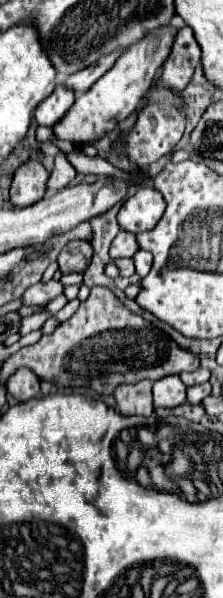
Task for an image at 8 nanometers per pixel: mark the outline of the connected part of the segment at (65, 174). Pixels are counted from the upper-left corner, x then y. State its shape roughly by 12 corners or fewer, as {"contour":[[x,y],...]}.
{"contour":[[55,155],[49,189],[65,189],[77,171],[67,155]]}

